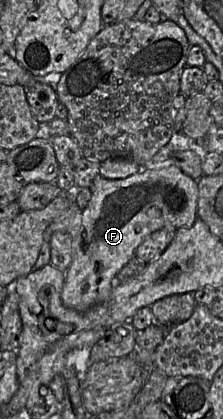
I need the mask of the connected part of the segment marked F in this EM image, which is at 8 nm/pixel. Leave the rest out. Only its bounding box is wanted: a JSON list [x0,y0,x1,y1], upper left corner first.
[61,165,198,312]

